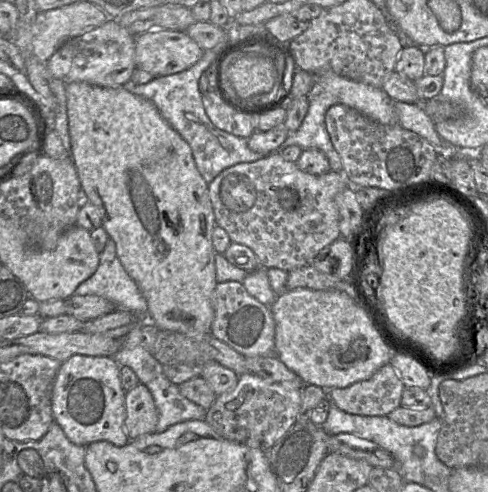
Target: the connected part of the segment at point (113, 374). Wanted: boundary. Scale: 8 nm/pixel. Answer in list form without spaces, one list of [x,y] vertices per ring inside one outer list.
[[[73,355],[61,363],[52,390],[54,421],[67,438],[86,447],[104,440],[125,446],[130,440],[124,428],[125,391],[121,386],[120,365],[109,356]]]

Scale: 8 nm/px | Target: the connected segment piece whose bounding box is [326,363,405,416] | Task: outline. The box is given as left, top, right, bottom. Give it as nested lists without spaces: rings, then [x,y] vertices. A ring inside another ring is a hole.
[[[388,363],[368,379],[326,391],[328,398],[347,413],[387,416],[401,405],[404,388],[398,372]]]

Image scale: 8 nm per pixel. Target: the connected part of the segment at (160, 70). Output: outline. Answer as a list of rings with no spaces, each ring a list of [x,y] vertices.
[[[155,29],[135,36],[136,68],[154,77],[180,73],[198,62],[203,53],[186,31]]]

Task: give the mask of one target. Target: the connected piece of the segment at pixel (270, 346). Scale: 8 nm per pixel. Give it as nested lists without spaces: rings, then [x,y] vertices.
[[[241,282],[217,283],[212,294],[214,318],[210,334],[244,357],[275,355],[275,322],[270,306],[251,296]]]

